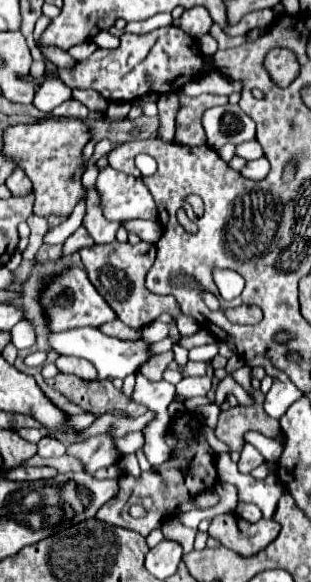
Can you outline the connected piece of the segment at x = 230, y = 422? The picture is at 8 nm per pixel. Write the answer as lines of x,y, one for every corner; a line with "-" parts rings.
243,365
241,369
237,369
235,379
253,397
253,405
249,405
249,407
237,405
237,407
231,407
227,411
221,411
219,423
215,429
217,439
227,443
231,447
231,451
241,451
245,431
259,431
265,437
273,437
273,439
279,437
281,435
279,421
269,417
263,409
265,395
251,387
251,367

